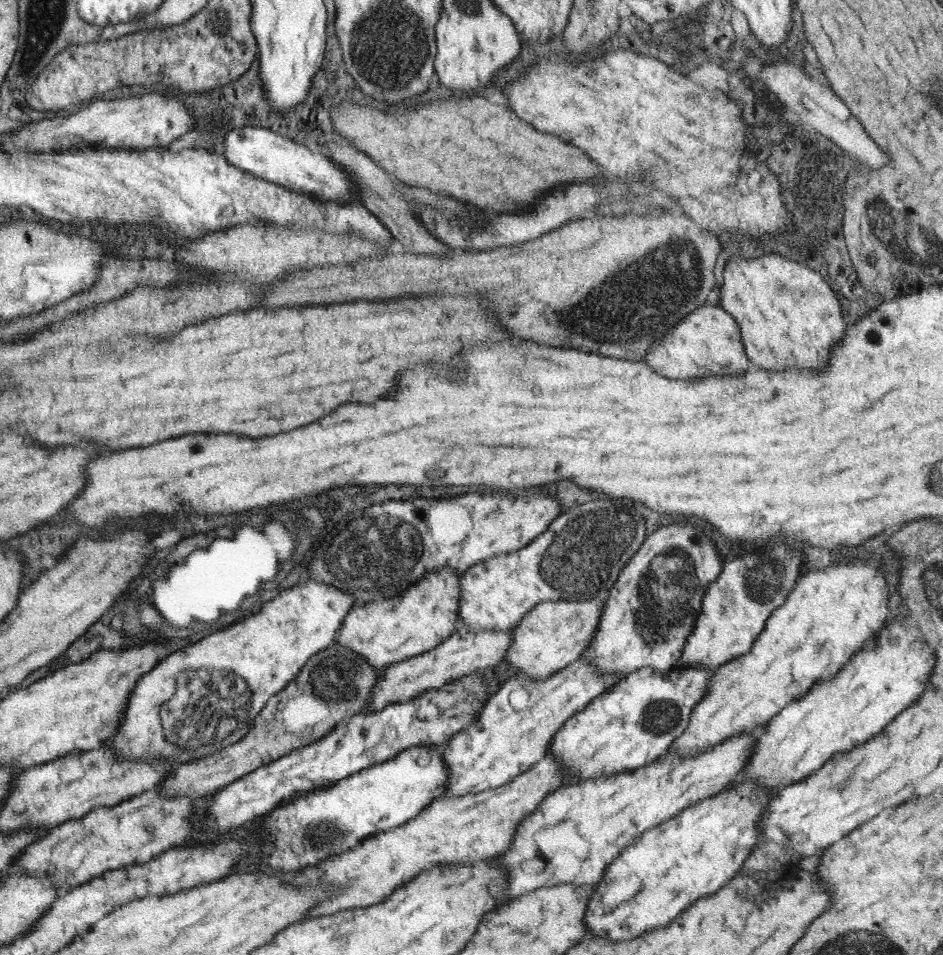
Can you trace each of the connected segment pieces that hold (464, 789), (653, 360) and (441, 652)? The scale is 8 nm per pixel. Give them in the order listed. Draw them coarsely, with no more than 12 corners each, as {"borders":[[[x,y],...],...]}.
{"borders":[[[580,657],[509,677],[440,748],[439,798],[494,789],[619,680]],[[699,306],[641,362],[665,378],[750,366],[737,323]],[[459,627],[382,670],[361,714],[504,660],[513,630]]]}

